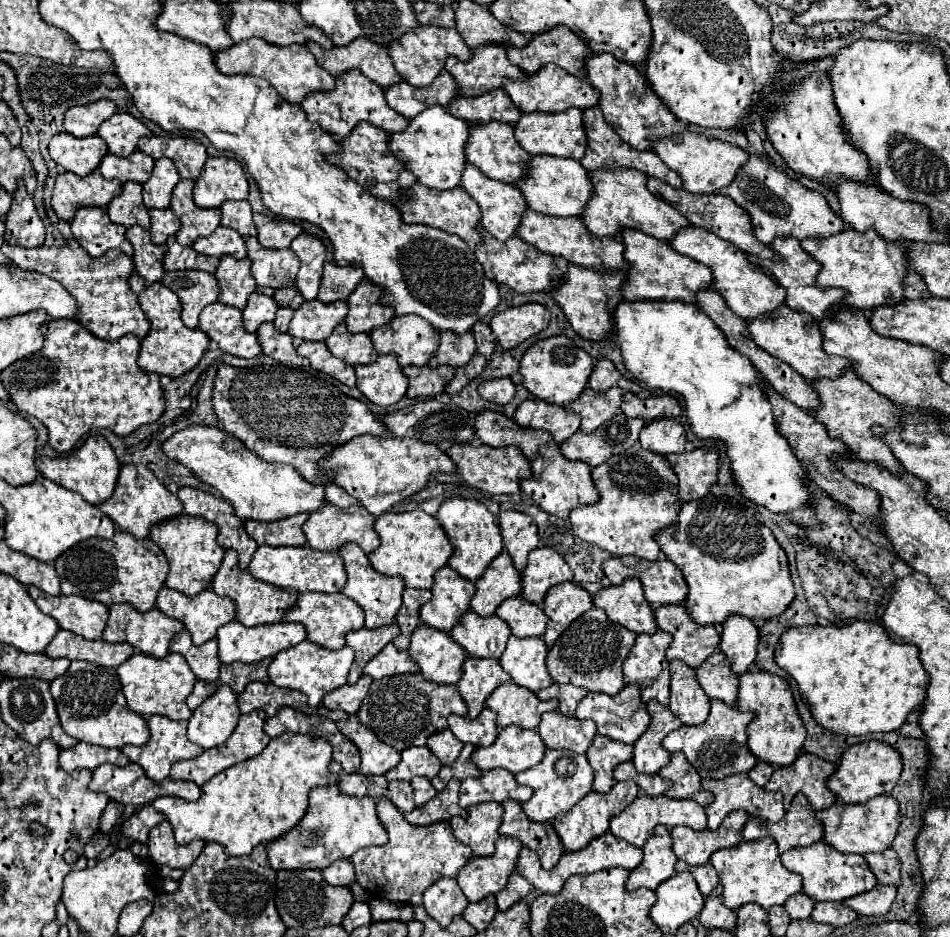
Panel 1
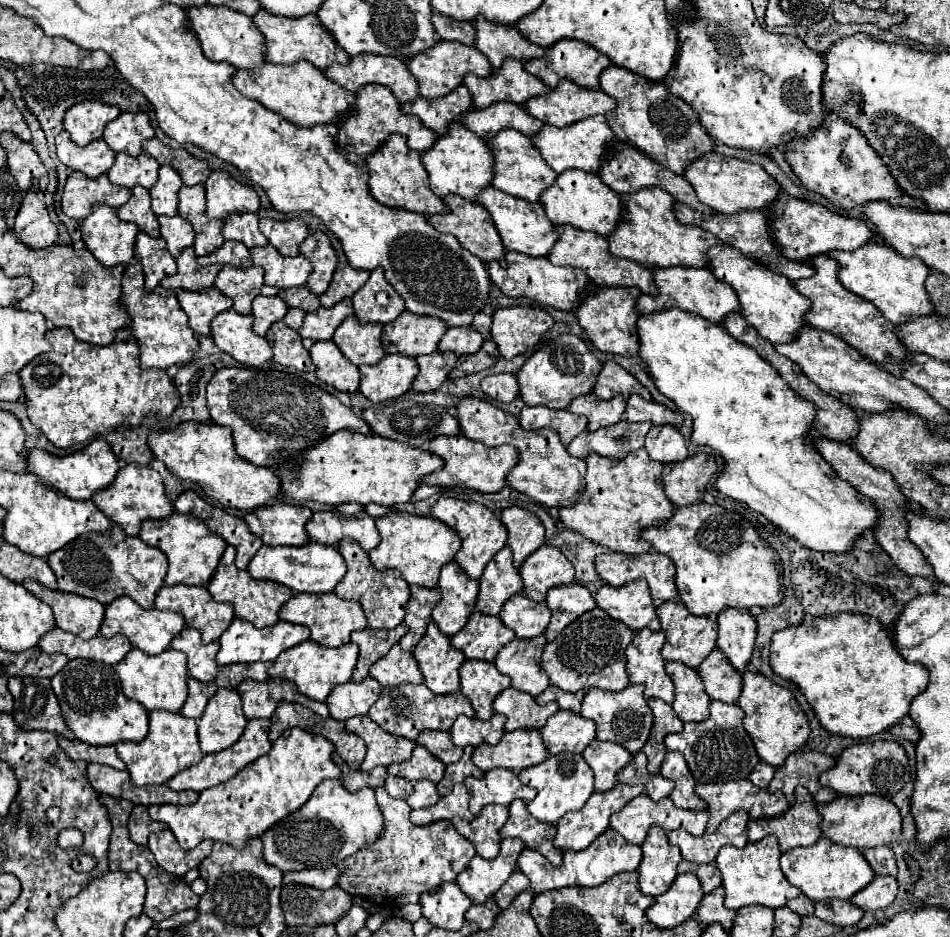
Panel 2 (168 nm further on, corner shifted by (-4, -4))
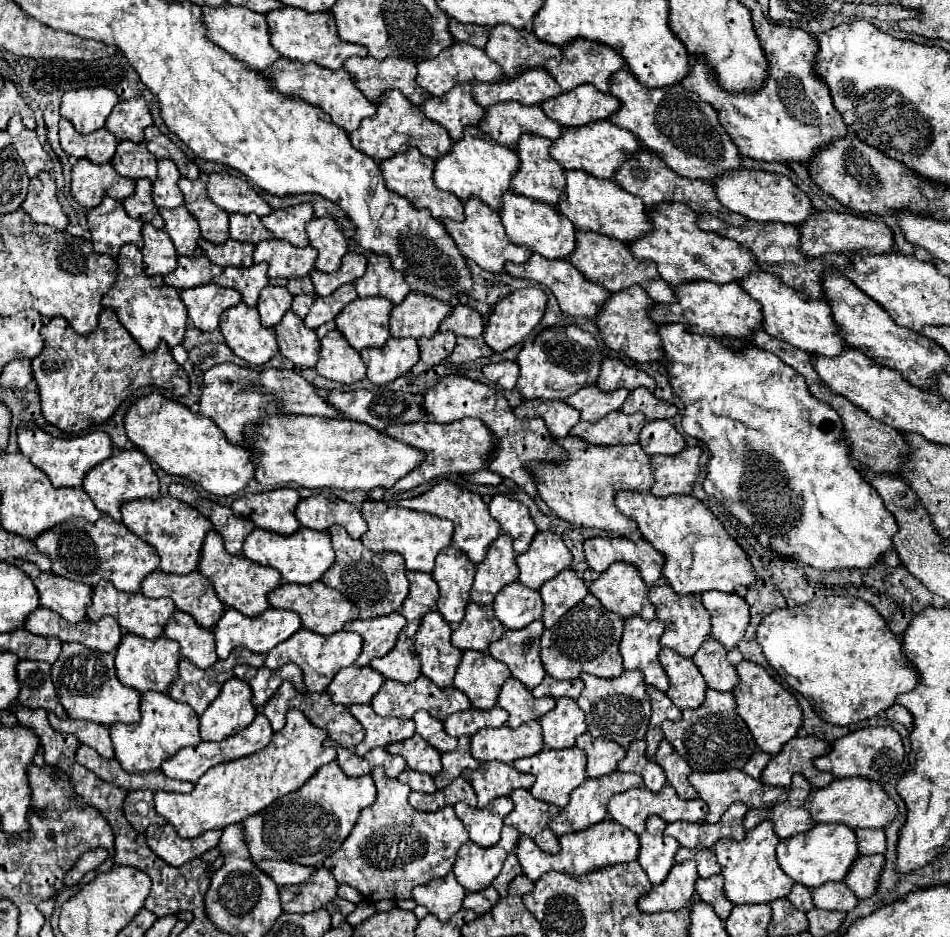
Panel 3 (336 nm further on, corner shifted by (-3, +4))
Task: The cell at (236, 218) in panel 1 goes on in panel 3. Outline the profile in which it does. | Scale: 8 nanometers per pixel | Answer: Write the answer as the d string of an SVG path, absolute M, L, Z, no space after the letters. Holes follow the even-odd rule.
M230 215L230 237L256 245L274 235L260 223L258 215Z

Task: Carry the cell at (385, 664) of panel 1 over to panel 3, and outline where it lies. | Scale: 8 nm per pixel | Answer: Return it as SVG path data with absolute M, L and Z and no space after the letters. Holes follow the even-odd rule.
M400 633L396 647L380 659L372 659L370 667L380 671L386 679L394 679L400 683L416 681L420 677L420 659L414 651L414 639Z

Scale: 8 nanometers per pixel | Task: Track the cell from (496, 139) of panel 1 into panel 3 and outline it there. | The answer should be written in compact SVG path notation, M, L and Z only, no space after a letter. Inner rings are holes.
M522 135L520 145L518 145L520 169L518 169L518 175L514 175L512 185L510 185L514 193L520 193L524 197L530 197L534 201L542 201L548 205L556 205L560 201L560 197L564 195L566 171L558 167L558 163L554 163L550 155L550 147L552 147L550 139L542 139L536 135Z

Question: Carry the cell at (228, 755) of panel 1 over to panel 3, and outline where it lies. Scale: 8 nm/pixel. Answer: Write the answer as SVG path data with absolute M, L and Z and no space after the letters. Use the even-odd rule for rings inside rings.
M258 713L256 719L242 731L242 733L236 733L234 737L228 737L224 741L218 741L218 743L212 743L212 741L200 741L196 747L184 747L182 751L174 753L174 757L166 759L162 763L162 771L166 777L170 779L178 779L178 781L190 781L190 783L196 783L198 777L202 777L210 767L218 765L218 763L226 763L226 761L234 761L238 757L246 757L246 755L252 755L260 749L264 749L272 739L272 727L270 727L270 721Z

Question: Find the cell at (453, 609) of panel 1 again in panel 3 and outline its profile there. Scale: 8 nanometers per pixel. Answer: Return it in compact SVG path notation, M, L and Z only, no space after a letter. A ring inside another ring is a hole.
M450 545L436 557L432 579L440 587L438 611L450 625L458 625L464 619L464 609L470 601L470 589L474 581L476 565L464 551Z

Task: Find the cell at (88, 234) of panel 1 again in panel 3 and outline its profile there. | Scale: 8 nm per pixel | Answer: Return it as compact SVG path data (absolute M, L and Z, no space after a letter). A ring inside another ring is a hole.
M104 197L102 203L88 211L88 225L96 253L116 257L120 247L134 243L142 247L142 221L126 215L122 201Z

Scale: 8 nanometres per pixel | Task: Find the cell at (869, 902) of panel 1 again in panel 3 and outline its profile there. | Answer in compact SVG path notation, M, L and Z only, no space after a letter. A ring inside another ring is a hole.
M860 855L854 861L854 867L850 869L850 875L846 875L844 883L850 887L850 891L854 891L856 897L870 897L878 887L882 865L884 855Z

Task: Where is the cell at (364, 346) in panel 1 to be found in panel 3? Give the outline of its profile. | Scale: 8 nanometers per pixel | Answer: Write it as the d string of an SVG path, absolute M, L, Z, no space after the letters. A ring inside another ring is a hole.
M364 297L354 299L336 317L338 331L348 339L348 343L362 351L366 347L382 347L390 337L388 315L394 305L386 297Z

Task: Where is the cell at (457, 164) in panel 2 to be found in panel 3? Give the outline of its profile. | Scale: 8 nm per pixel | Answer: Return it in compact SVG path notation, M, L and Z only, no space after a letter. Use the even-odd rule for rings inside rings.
M466 127L464 139L454 143L448 155L436 159L434 169L434 183L438 189L454 193L460 201L466 199L480 199L488 207L500 211L502 209L502 195L510 189L510 181L518 171L518 155L506 147L500 147L488 135L484 135L478 127Z

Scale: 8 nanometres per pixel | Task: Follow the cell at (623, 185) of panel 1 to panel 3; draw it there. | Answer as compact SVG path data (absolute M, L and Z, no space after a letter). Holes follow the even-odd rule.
M666 203L650 211L654 231L646 237L630 243L630 251L638 259L650 259L658 265L660 277L670 285L682 285L692 281L712 281L712 283L740 283L748 273L758 271L754 255L718 233L702 231L698 227L698 213L680 203Z

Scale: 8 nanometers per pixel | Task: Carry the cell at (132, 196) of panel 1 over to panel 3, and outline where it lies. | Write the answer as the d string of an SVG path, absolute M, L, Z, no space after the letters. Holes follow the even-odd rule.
M138 179L136 181L136 191L134 191L134 195L130 195L124 201L124 209L134 219L148 221L158 229L164 227L164 219L160 217L158 207L152 201L152 181L150 179Z

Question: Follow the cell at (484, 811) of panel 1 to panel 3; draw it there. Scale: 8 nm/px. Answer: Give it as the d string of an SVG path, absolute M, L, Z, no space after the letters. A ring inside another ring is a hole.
M498 797L486 809L472 809L466 803L456 803L454 809L458 819L466 827L470 841L480 847L490 847L498 843L504 825L502 821L514 809L514 803L510 797Z

